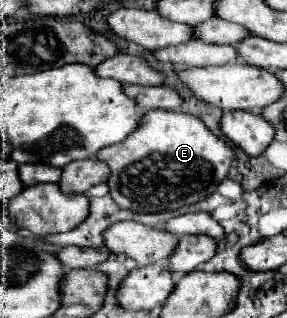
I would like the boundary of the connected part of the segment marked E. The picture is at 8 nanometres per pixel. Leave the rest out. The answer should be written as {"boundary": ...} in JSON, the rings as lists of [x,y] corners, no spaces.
{"boundary":[[[148,110],[142,124],[122,144],[102,148],[96,156],[110,168],[108,188],[112,200],[132,212],[172,212],[210,196],[226,178],[234,154],[232,148],[214,136],[202,120],[184,112]]]}

